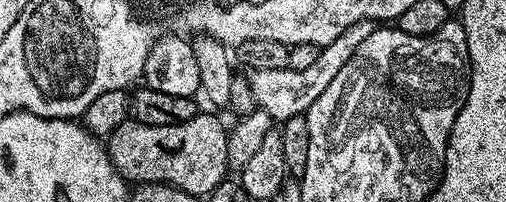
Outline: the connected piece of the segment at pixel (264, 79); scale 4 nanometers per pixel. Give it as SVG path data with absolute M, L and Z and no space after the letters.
M360 22L347 28L347 32L343 32L335 40L331 40L331 44L320 47L319 58L315 64L311 65L311 68L253 70L248 75L248 80L258 107L266 110L277 124L287 121L288 118L305 114L311 108L311 104L315 104L315 100L319 100L319 96L323 96L323 92L327 92L327 84L331 84L331 80L335 80L335 76L339 76L339 68L343 68L343 64L347 64L347 60L351 60L355 48L359 48L359 44L363 44L363 40L367 40L367 36L371 36L374 28L372 22Z

